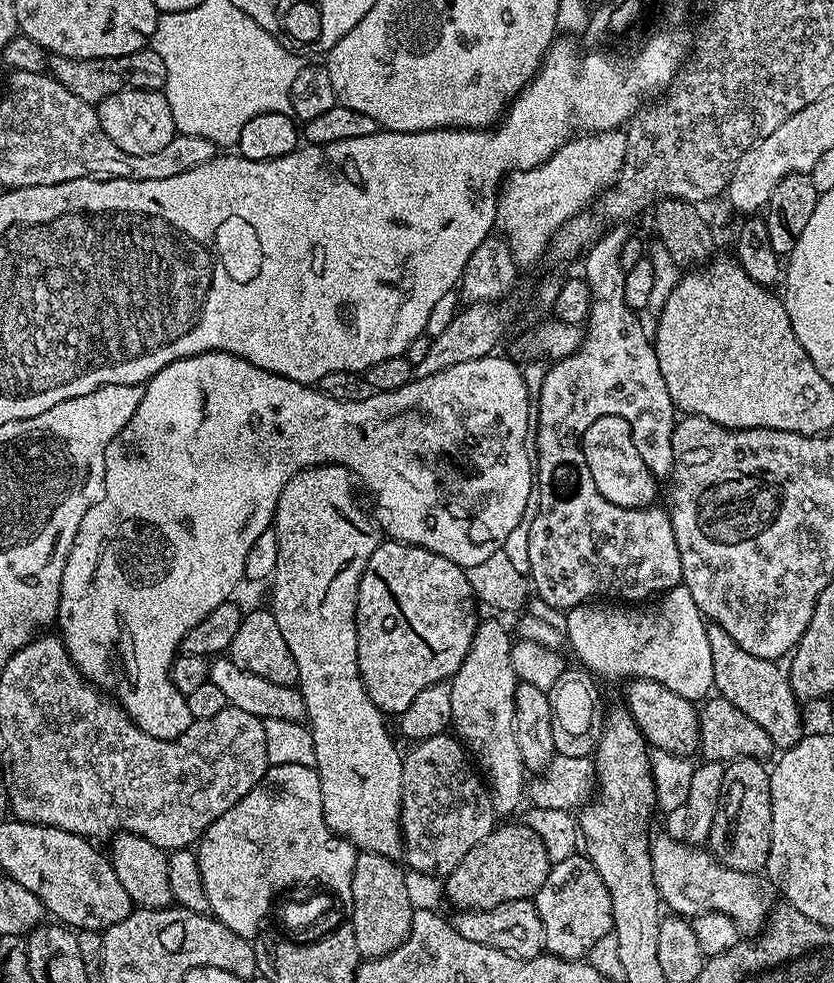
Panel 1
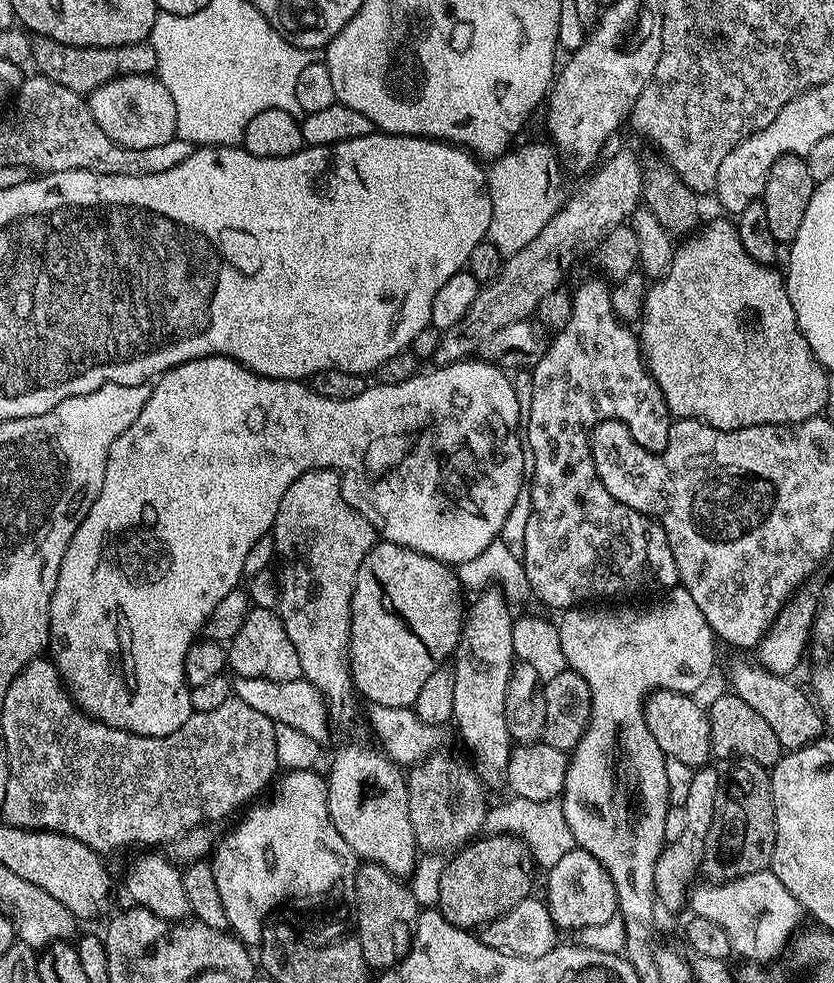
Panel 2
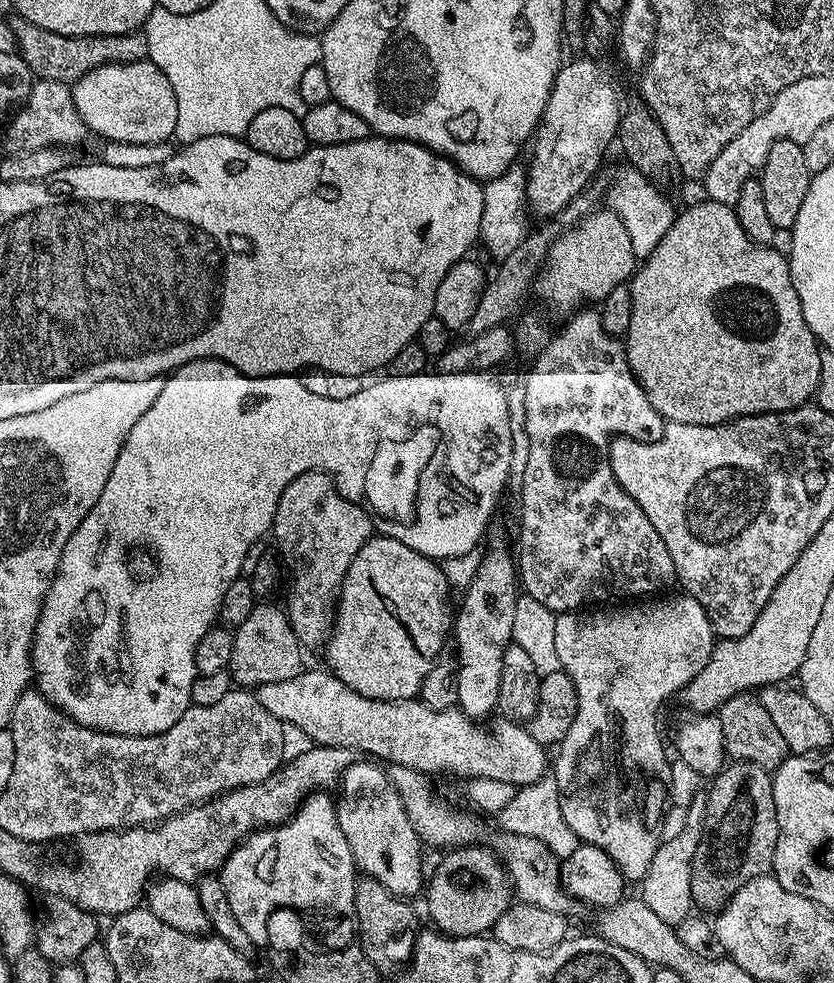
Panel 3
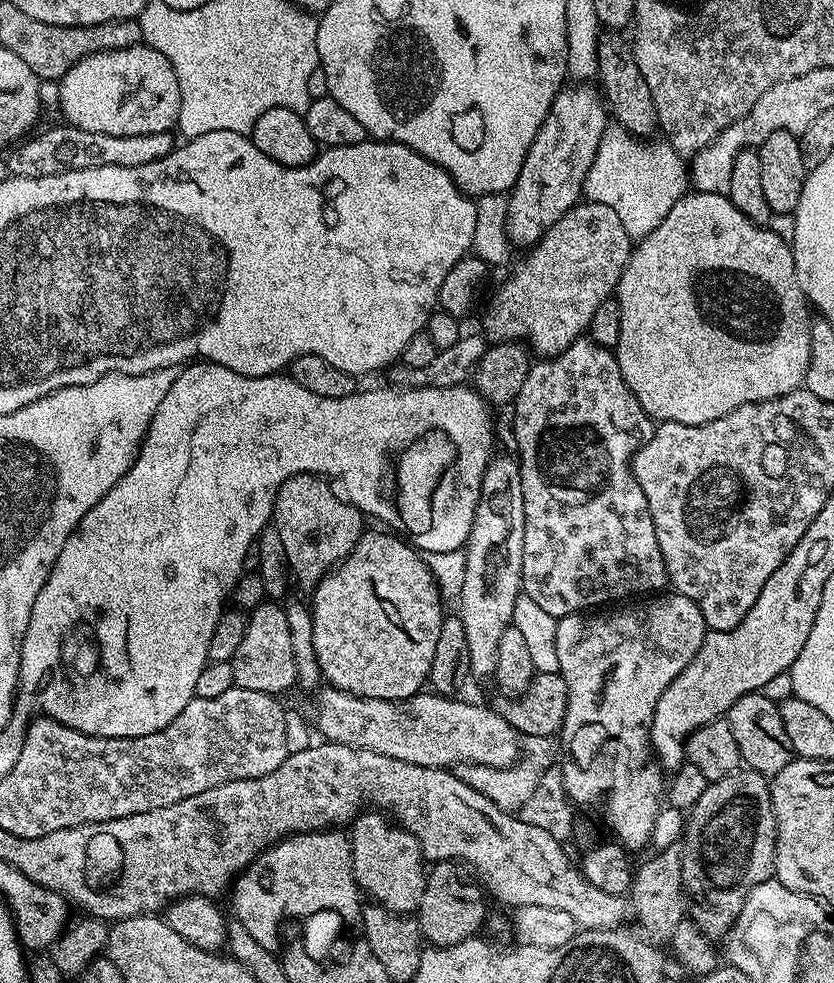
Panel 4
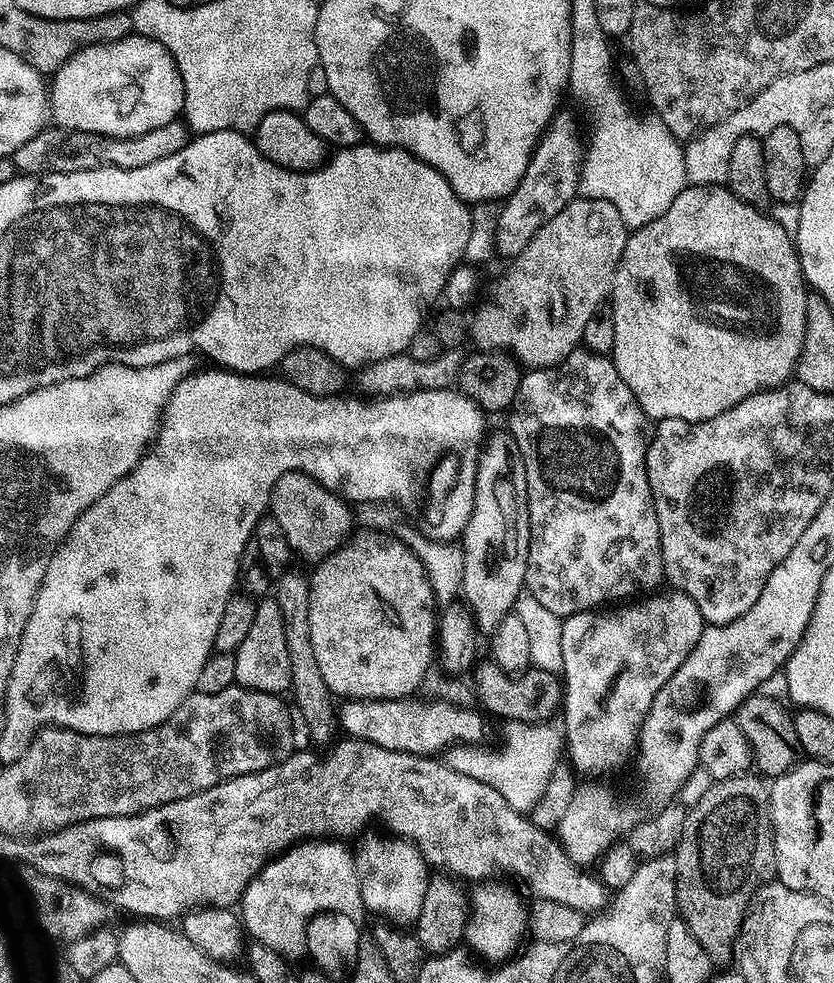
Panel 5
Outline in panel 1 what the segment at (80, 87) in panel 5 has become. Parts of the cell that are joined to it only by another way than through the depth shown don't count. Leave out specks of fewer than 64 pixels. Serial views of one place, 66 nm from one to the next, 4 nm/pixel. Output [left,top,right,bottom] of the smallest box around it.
[95,88,178,154]

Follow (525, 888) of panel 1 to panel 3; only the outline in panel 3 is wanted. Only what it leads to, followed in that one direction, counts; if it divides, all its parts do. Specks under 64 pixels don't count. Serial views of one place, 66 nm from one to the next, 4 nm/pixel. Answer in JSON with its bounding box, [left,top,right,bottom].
[426,846,514,936]

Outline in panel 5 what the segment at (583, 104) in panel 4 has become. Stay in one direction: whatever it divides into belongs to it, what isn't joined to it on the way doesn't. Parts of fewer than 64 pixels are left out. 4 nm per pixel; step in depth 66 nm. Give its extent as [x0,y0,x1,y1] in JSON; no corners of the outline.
[494,114,582,258]

